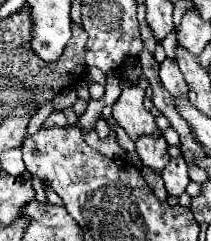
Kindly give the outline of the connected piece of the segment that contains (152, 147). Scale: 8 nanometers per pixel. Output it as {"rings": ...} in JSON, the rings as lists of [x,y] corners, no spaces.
{"rings":[[[147,134],[147,136],[139,136],[137,142],[137,154],[141,158],[141,162],[147,166],[147,168],[153,168],[157,172],[161,172],[165,168],[165,164],[171,160],[169,156],[169,144],[165,140],[165,136],[153,136],[153,134]]]}

